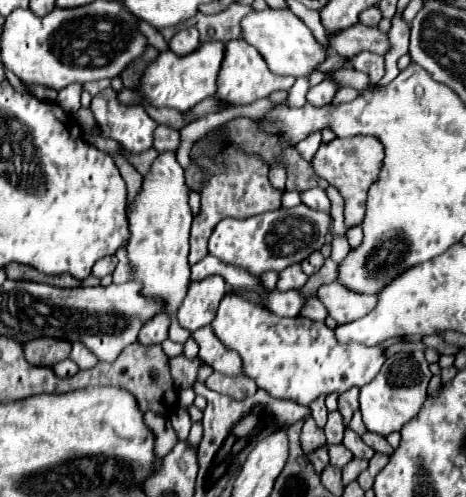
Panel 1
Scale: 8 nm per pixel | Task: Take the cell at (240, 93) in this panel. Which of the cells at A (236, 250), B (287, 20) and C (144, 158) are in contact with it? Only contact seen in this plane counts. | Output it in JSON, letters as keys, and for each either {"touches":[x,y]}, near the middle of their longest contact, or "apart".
{"A":"apart","B":{"touches":[265,61]},"C":"apart"}

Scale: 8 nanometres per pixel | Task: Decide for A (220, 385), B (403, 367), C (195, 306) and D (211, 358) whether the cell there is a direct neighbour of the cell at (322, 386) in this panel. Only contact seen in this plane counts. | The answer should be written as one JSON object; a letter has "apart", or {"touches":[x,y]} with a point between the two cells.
{"A":{"touches":[251,380]},"B":{"touches":[374,376]},"C":{"touches":[218,306]},"D":{"touches":[227,348]}}

